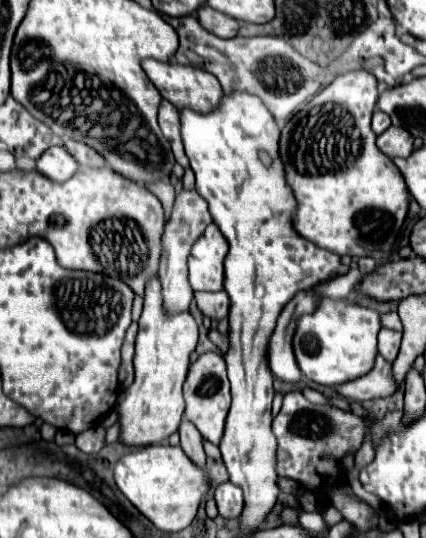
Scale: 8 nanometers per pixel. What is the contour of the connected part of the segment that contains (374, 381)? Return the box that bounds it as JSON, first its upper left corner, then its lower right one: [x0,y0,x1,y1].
[336,356,398,402]

